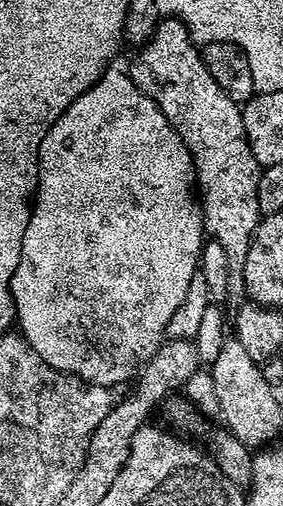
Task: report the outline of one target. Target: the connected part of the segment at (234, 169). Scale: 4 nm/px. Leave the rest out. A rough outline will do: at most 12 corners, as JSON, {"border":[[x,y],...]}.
{"border":[[186,25],[128,67],[190,152],[204,228],[247,296],[260,165]]}

